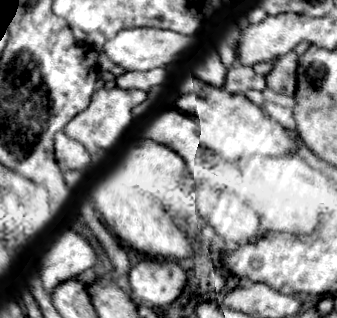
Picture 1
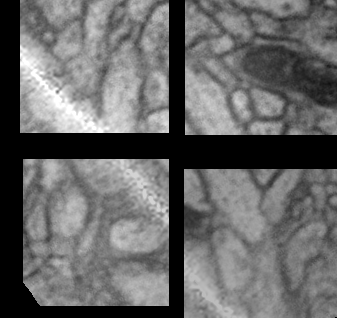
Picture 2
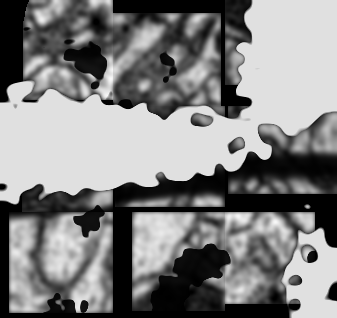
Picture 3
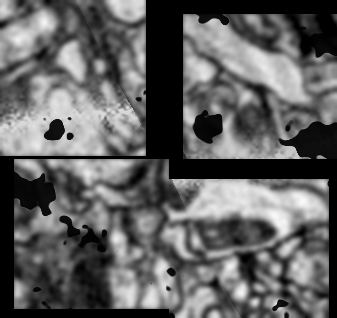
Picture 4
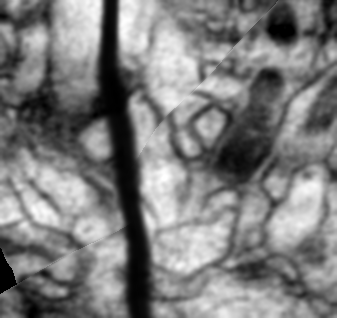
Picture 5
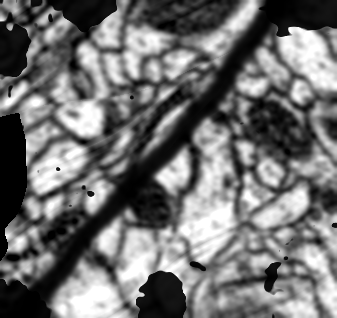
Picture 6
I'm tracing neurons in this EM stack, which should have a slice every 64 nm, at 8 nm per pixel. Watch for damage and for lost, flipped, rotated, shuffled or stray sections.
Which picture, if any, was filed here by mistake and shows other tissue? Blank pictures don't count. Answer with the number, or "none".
4

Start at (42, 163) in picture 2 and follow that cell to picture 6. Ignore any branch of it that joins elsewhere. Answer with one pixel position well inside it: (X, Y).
(82, 116)

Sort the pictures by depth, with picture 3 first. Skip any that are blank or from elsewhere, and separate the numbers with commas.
3, 1, 6, 5, 2

